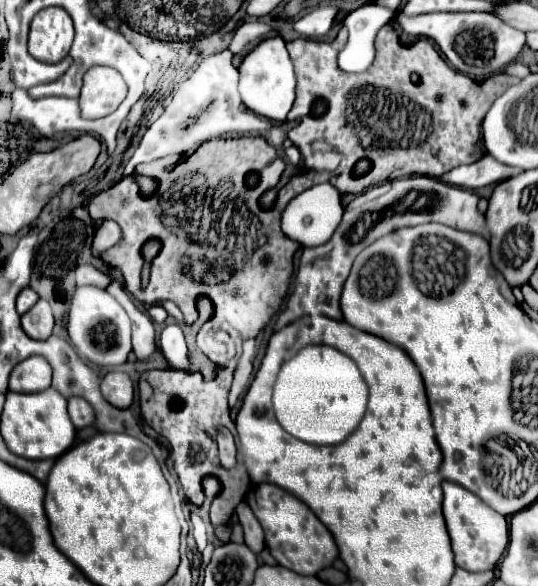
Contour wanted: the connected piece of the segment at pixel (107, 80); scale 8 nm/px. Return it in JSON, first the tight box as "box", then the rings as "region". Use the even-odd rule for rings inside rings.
{"box":[80,66,126,118],"region":[[[92,66],[86,72],[80,92],[80,112],[84,118],[102,118],[114,112],[126,96],[126,84],[114,68]]]}

